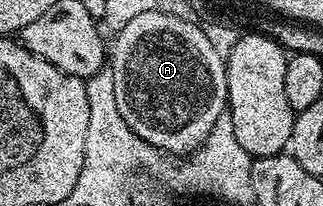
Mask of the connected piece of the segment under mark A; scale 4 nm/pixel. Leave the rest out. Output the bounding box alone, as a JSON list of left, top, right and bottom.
[110,27,228,155]

